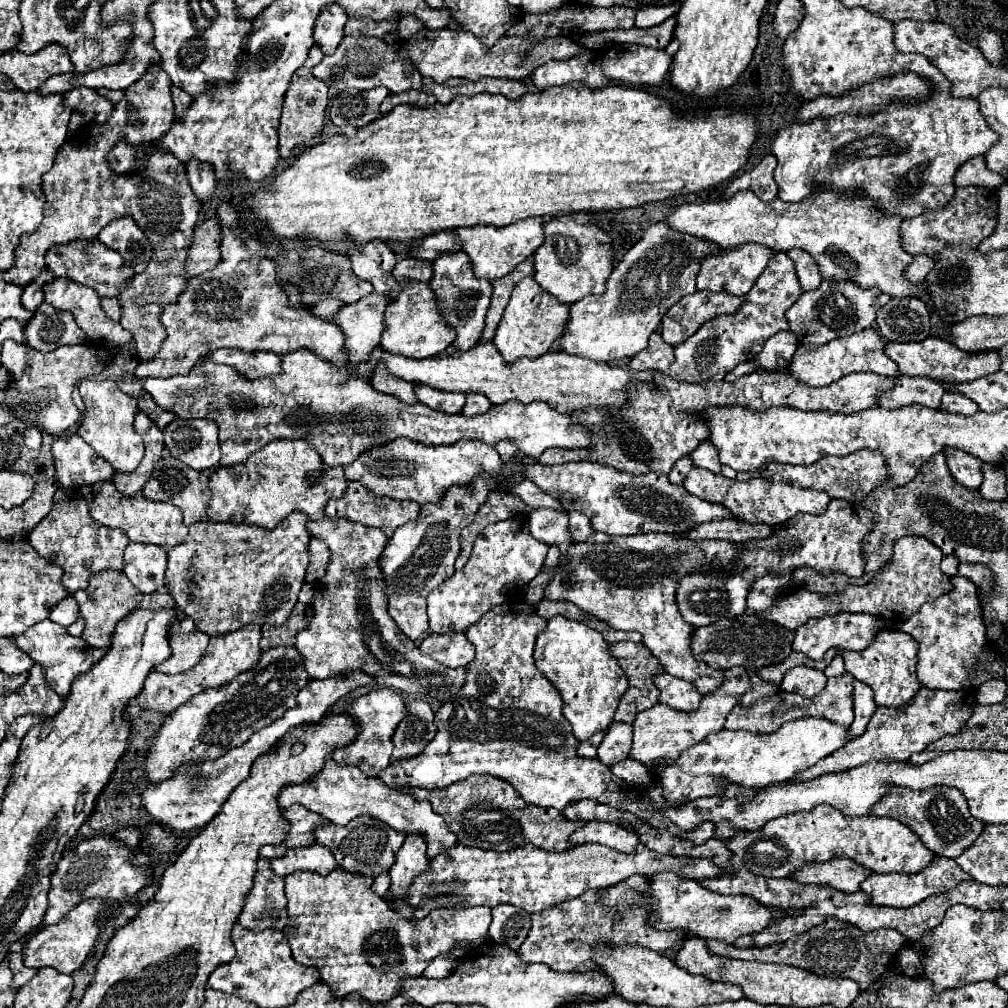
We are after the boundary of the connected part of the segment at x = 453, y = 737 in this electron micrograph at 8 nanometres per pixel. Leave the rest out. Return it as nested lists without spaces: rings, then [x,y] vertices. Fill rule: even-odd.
[[[510,601],[502,603],[498,607],[492,607],[478,623],[474,623],[466,637],[476,647],[476,657],[472,663],[466,665],[466,685],[460,689],[460,693],[444,703],[436,713],[436,737],[426,745],[422,755],[416,755],[414,759],[400,759],[390,763],[378,777],[388,787],[422,787],[422,789],[440,789],[448,787],[452,783],[458,783],[462,779],[468,779],[470,775],[482,773],[482,775],[494,775],[510,785],[522,795],[526,803],[538,805],[538,807],[554,807],[562,811],[570,801],[578,799],[594,799],[604,805],[612,805],[614,809],[628,811],[636,815],[638,819],[650,823],[656,829],[668,829],[672,835],[678,833],[678,837],[690,839],[692,843],[700,845],[714,837],[714,823],[702,823],[696,831],[682,833],[660,809],[652,809],[652,805],[658,807],[670,807],[678,803],[668,803],[662,797],[662,787],[646,787],[640,793],[640,799],[634,801],[628,791],[608,791],[608,765],[604,765],[600,759],[582,759],[576,755],[578,739],[572,735],[570,723],[562,715],[562,699],[558,689],[538,671],[534,665],[534,643],[540,631],[546,629],[546,619],[542,619],[536,609],[524,601]]]

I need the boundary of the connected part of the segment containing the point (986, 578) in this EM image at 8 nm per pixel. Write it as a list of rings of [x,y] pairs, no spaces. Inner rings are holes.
[[[960,563],[958,567],[958,573],[964,575],[964,577],[970,577],[970,581],[974,581],[978,585],[978,589],[984,591],[990,591],[992,583],[994,583],[994,577],[992,577],[992,571],[988,567],[984,567],[982,564],[976,563]]]

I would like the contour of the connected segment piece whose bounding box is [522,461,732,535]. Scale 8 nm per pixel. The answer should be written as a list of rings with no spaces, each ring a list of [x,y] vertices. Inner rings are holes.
[[[580,461],[564,465],[530,463],[522,475],[536,483],[544,493],[558,499],[566,511],[584,513],[590,519],[592,529],[606,535],[638,535],[650,531],[682,533],[698,523],[732,517],[722,505],[706,503],[704,499],[690,495],[682,485],[670,483],[664,473],[630,475],[600,463]]]

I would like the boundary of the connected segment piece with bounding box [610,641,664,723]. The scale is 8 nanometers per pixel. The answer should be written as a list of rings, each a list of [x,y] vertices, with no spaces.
[[[622,641],[622,643],[612,643],[610,645],[610,651],[614,655],[614,659],[618,661],[620,669],[626,673],[628,677],[628,689],[618,705],[618,711],[614,715],[614,721],[616,723],[632,723],[634,717],[640,713],[640,711],[646,711],[650,707],[654,707],[658,703],[658,695],[660,691],[656,689],[654,685],[654,675],[662,673],[664,667],[660,665],[660,661],[644,647],[644,645],[638,645],[638,643],[632,643],[632,641]]]

